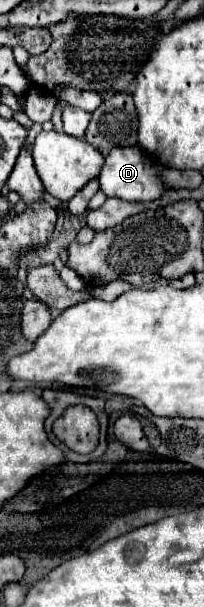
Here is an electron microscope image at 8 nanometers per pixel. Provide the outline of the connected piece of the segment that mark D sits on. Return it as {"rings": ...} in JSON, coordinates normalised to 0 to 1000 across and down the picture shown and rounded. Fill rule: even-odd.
{"rings":[[[676,241],[657,244],[559,244],[500,273],[500,283],[480,290],[490,297],[490,313],[520,323],[559,323],[588,329],[637,329],[637,333],[716,333],[716,329],[765,329],[804,320],[804,303],[775,297],[775,283],[794,280],[794,270],[755,270],[755,260],[716,260]]]}

